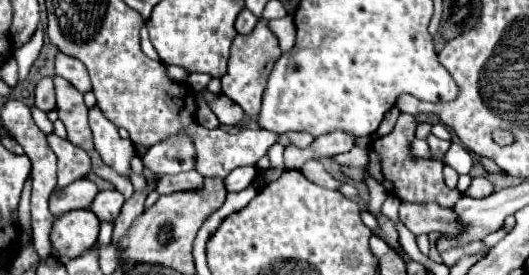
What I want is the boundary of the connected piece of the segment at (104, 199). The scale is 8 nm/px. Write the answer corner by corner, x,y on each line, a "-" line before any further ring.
107,189
107,191
97,193
97,197
89,209
99,217
99,221
115,221
117,213
121,211
123,201
125,199
117,189

